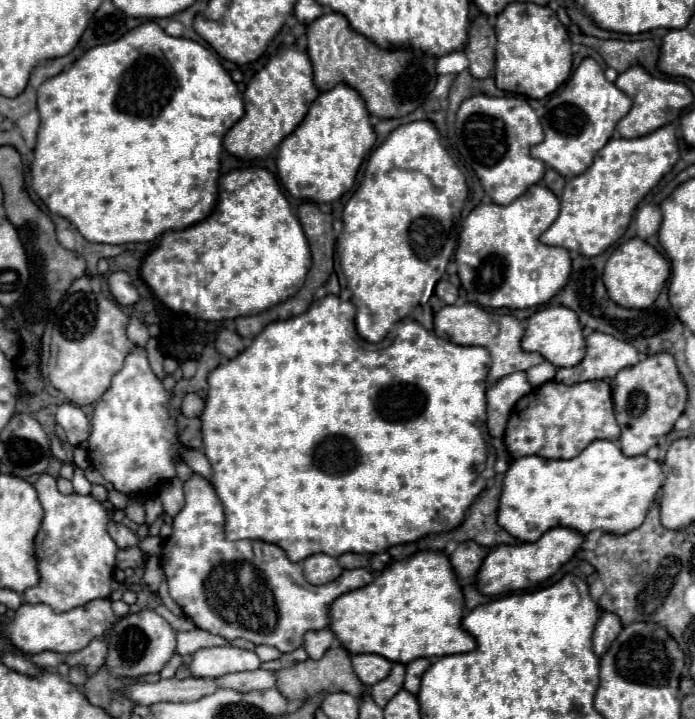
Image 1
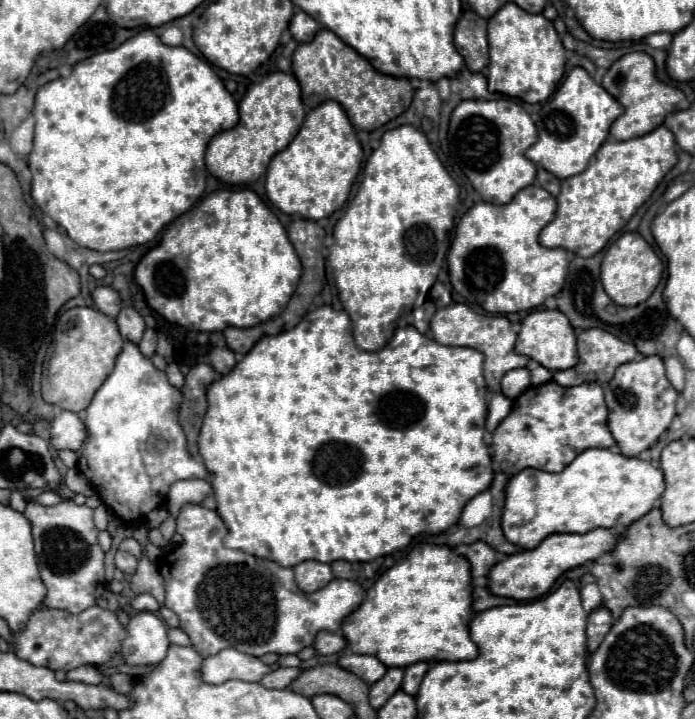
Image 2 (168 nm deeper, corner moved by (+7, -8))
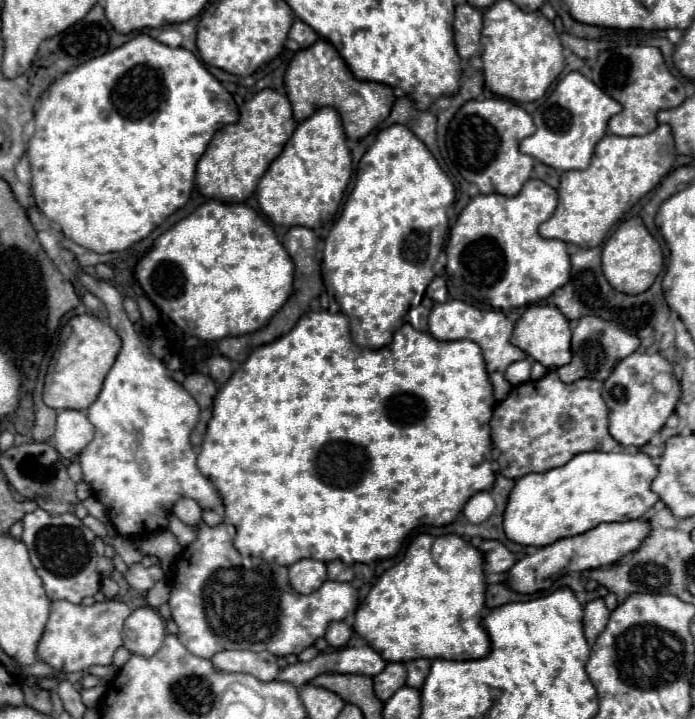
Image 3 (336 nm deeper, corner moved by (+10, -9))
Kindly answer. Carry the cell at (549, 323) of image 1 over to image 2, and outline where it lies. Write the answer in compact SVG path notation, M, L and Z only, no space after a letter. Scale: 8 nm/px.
M539 309L529 313L523 323L521 331L517 335L515 351L521 355L527 355L541 363L549 371L561 371L577 365L577 345L575 345L575 331L569 323L569 319L561 311L549 311L549 309Z

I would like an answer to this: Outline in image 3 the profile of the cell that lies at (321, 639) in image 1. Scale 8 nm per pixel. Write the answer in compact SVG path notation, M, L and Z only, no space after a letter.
M332 622L326 630L326 642L334 648L342 648L346 646L346 642L350 640L352 636L352 628L346 624L346 622Z

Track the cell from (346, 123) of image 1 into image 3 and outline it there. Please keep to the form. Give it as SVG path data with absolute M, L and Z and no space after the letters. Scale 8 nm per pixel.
M320 108L298 124L282 154L258 182L258 204L274 224L318 228L338 212L350 176L352 154L346 146L342 120L334 108Z

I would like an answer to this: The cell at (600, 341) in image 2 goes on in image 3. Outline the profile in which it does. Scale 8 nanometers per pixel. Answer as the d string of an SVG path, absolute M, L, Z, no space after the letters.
M584 316L580 318L578 326L572 330L572 362L566 366L560 366L558 376L562 382L574 382L580 378L606 380L606 376L610 376L610 372L614 370L616 362L636 352L638 346L640 346L640 340L620 330L614 322L606 322L596 316Z

